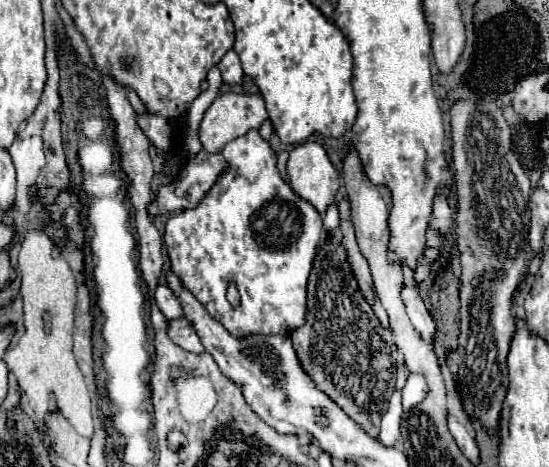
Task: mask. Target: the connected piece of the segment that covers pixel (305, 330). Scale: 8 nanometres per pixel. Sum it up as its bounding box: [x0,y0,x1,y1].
[295,238,397,438]

